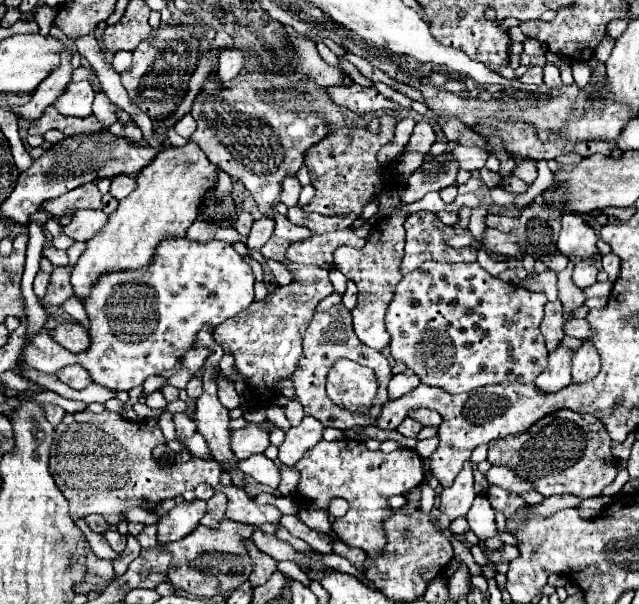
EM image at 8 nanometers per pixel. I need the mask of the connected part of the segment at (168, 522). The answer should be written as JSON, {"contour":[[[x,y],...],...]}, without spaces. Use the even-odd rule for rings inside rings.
{"contour":[[[200,499],[174,505],[156,523],[158,525],[158,543],[180,541],[184,535],[192,533],[200,525],[200,519],[204,513],[206,513],[206,503]]]}

